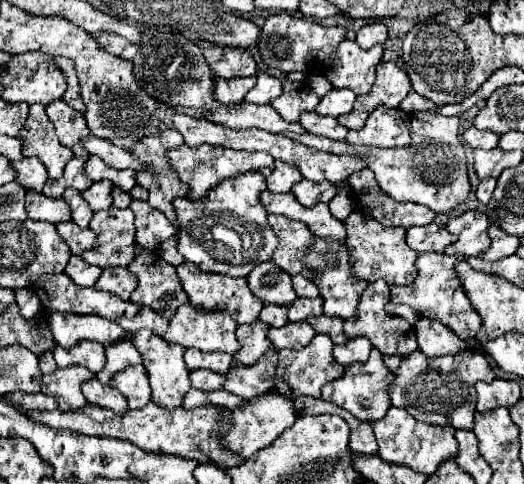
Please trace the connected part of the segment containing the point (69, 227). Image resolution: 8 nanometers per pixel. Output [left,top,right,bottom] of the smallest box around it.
[56,220,94,256]

